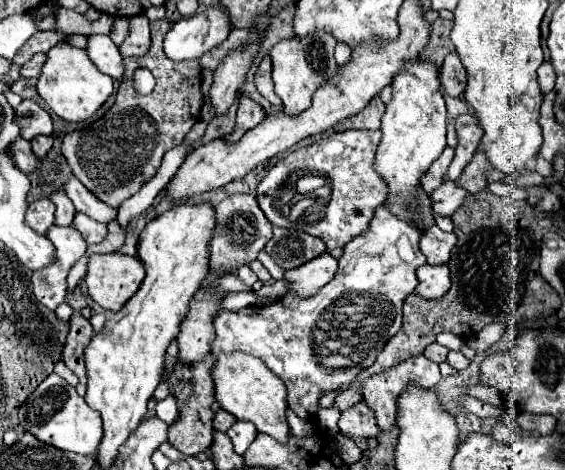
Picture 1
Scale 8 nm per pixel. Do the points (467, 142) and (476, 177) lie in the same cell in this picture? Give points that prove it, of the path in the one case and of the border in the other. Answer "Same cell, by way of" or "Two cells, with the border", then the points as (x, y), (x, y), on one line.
Two cells, with the border (457, 181), (460, 178), (460, 175), (462, 175), (462, 173), (464, 172), (464, 169), (472, 162), (472, 159), (474, 158), (476, 151), (480, 147)

